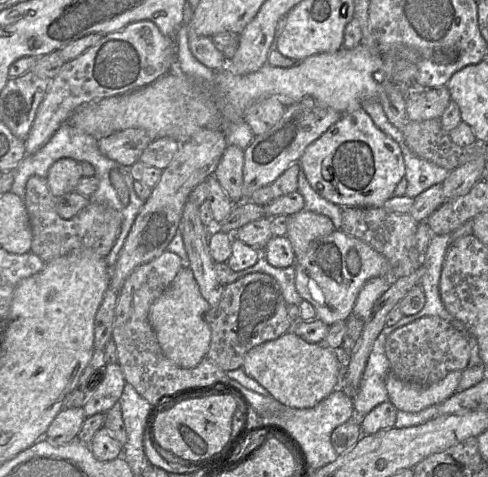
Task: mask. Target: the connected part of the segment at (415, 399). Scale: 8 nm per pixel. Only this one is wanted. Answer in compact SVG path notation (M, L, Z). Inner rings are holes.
M454 370L436 383L420 385L401 380L393 372L389 372L385 378L385 386L389 401L398 410L419 412L441 404L456 393L461 376L462 371Z

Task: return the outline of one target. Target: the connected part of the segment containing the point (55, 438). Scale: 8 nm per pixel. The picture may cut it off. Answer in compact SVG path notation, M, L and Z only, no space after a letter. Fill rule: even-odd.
M83 407L62 409L48 427L45 433L46 440L54 446L77 440L85 419Z

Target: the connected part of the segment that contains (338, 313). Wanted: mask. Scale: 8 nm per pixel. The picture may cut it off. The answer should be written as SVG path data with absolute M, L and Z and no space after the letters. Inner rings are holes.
M341 230L316 238L308 249L296 257L295 286L303 300L309 302L316 311L318 319L331 326L336 322L346 321L363 285L372 278L389 278L390 266L387 259L362 240L351 237ZM349 251L355 251L360 258L360 271L352 275L347 267Z

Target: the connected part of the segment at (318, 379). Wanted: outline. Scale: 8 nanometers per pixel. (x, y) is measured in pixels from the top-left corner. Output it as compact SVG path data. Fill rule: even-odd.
M292 329L277 339L252 348L246 354L241 368L249 377L264 387L271 397L292 408L312 408L341 385L341 357L339 352L323 344L308 343Z

